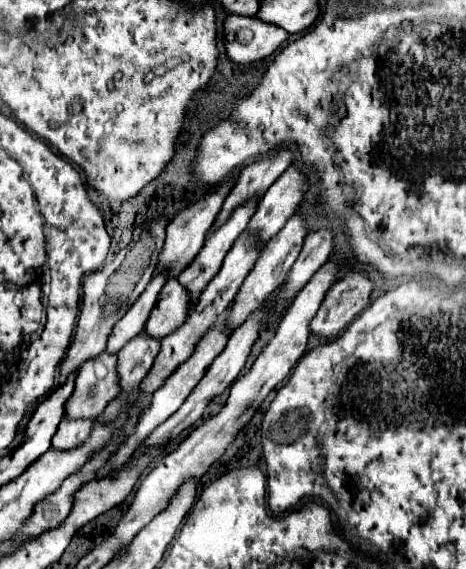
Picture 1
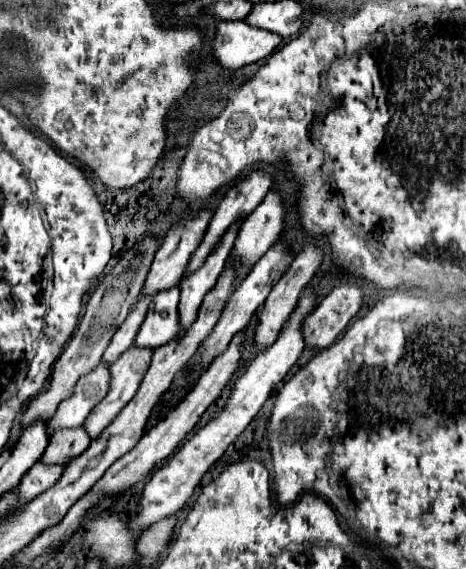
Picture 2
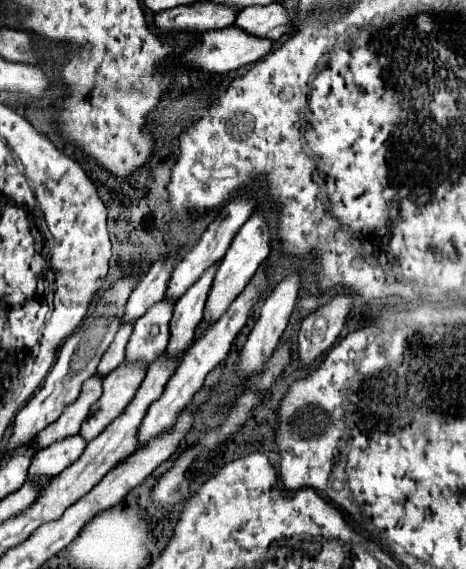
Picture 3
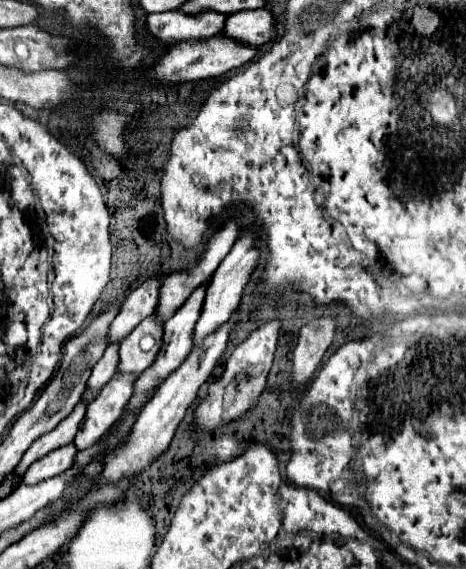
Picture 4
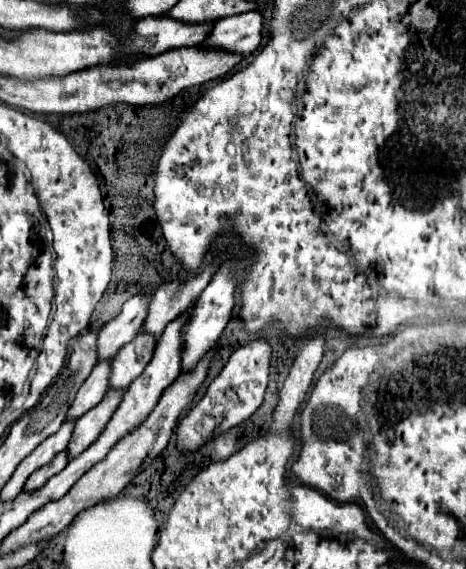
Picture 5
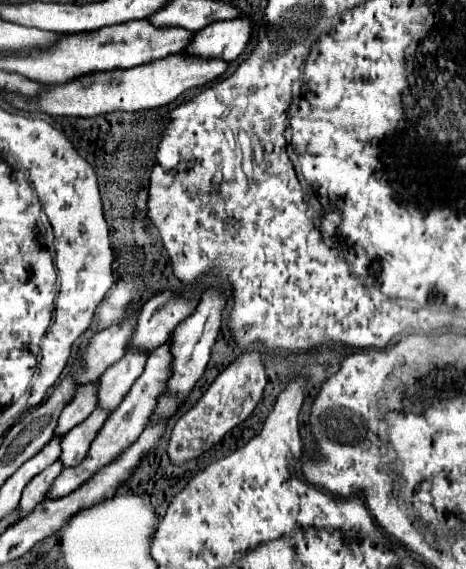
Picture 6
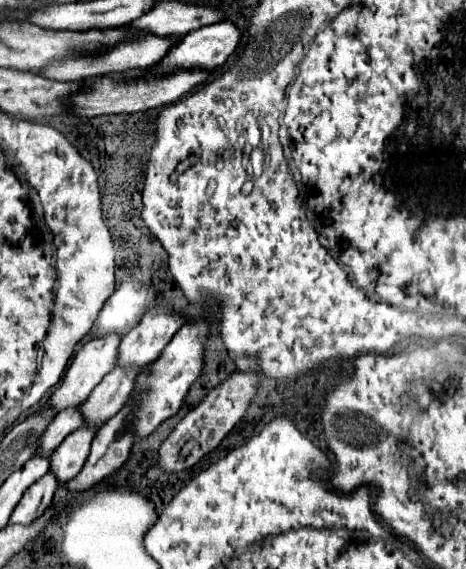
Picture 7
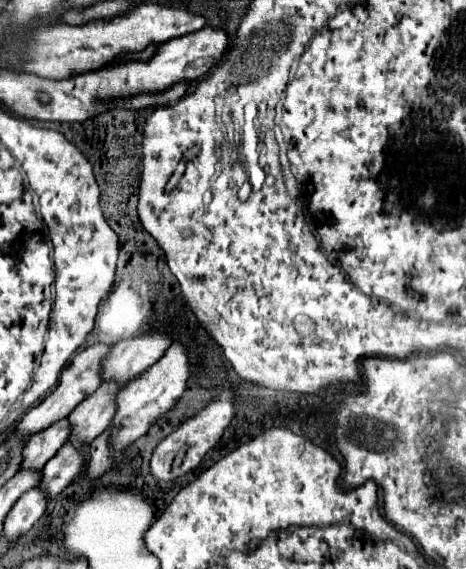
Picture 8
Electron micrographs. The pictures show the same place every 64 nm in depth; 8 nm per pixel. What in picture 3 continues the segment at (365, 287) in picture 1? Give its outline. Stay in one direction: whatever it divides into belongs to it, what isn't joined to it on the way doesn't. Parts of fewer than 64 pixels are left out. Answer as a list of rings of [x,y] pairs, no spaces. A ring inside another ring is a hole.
[[[342,292],[304,318],[298,332],[298,356],[304,364],[312,364],[318,356],[334,346],[350,310],[352,294]]]

